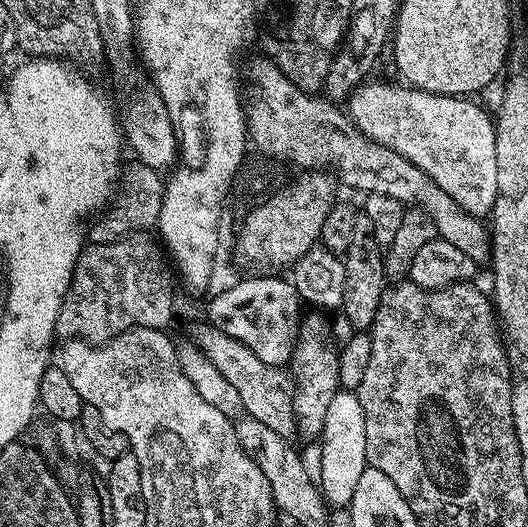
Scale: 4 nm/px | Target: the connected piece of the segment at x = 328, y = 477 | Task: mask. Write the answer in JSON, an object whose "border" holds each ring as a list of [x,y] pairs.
{"border":[[[337,391],[330,399],[326,423],[318,438],[320,444],[320,481],[318,488],[329,506],[348,507],[354,499],[354,487],[362,471],[369,468],[366,459],[366,419],[359,396],[352,391]]]}

